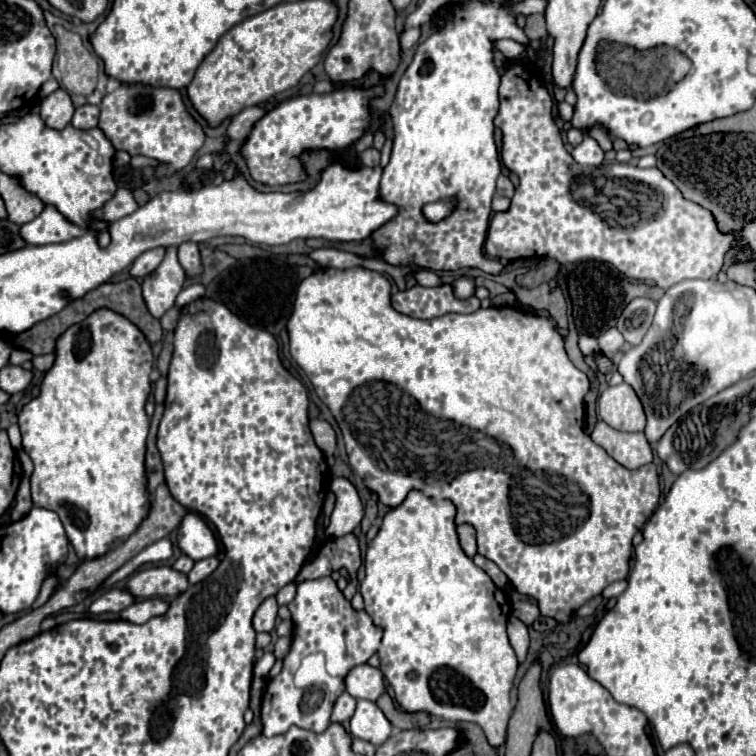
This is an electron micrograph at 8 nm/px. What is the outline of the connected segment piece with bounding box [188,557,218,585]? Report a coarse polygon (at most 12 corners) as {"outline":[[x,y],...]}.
{"outline":[[216,557],[196,561],[188,573],[194,583],[206,579],[216,569]]}

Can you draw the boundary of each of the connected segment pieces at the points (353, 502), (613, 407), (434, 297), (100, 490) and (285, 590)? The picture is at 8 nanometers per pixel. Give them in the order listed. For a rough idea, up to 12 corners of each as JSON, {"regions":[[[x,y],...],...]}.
{"regions":[[[334,479],[336,507],[326,535],[338,539],[360,525],[364,509],[348,479]],[[628,383],[608,387],[598,413],[618,431],[644,431],[642,403]],[[450,285],[412,287],[392,307],[414,319],[472,313],[476,297],[460,301]],[[106,307],[18,413],[78,557],[146,517],[154,357]],[[288,583],[278,591],[278,605],[288,605],[296,595],[296,585]]]}

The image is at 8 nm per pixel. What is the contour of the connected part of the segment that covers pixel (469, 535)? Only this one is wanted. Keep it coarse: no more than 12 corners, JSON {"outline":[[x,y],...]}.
{"outline":[[468,523],[458,525],[458,538],[468,557],[476,555],[476,531]]}

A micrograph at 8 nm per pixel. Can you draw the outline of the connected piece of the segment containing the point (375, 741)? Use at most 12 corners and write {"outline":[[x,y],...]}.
{"outline":[[360,699],[350,733],[382,745],[390,721],[376,703]]}

